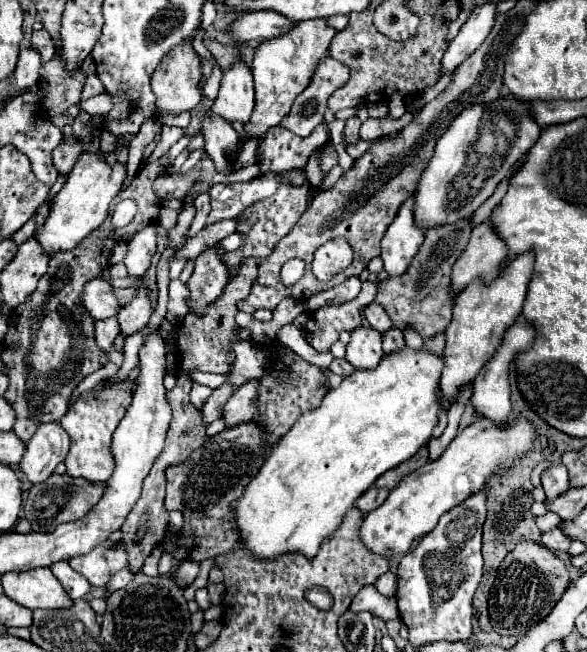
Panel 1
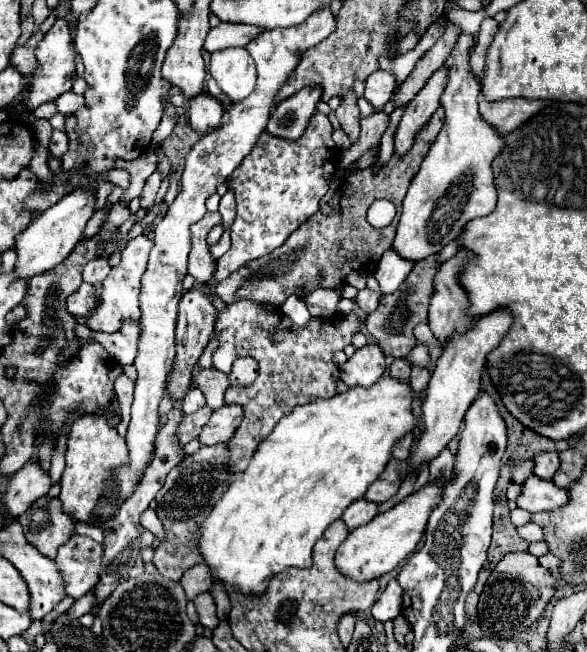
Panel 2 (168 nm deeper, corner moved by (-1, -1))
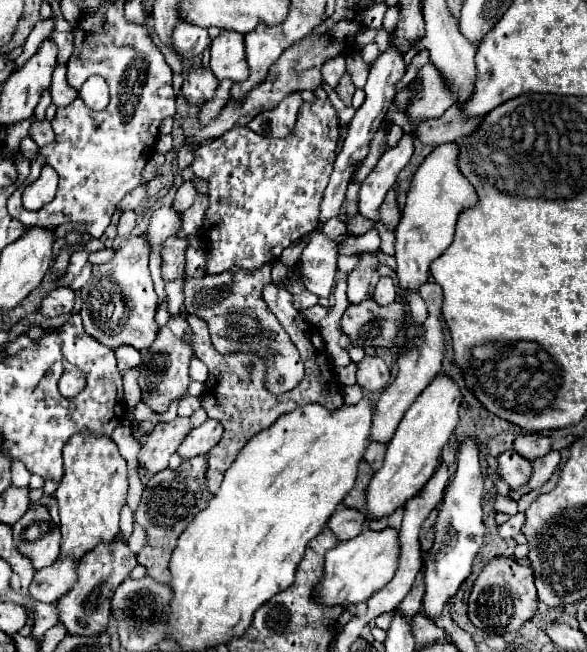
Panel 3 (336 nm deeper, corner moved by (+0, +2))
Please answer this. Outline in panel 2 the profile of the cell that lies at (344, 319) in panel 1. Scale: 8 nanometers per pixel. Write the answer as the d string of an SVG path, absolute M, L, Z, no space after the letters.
M240 300L236 304L230 304L224 312L220 312L218 320L216 320L216 334L220 336L220 348L212 356L214 368L228 374L232 368L232 362L236 358L242 358L242 356L252 356L260 364L260 374L252 386L232 384L226 390L226 402L232 402L232 404L236 402L236 404L244 406L244 420L238 426L232 440L228 442L228 446L230 446L230 460L228 460L230 472L248 468L256 448L274 430L274 426L280 422L282 416L290 414L300 404L308 404L316 398L330 398L336 394L336 382L340 378L340 368L332 362L332 354L336 350L342 350L346 344L350 344L352 334L360 332L360 326L362 326L360 318L354 312L336 314L336 316L326 318L326 320L312 318L306 326L296 326L294 322L288 320L288 317L279 308L273 308L268 304L266 304L266 308L268 308L268 312L264 312L260 308L260 304L254 304L250 300Z

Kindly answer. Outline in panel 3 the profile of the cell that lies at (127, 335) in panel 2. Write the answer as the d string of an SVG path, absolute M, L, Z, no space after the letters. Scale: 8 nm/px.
M129 345L115 349L115 355L117 355L117 367L119 367L121 373L141 365L141 353L137 353L137 349L129 349Z

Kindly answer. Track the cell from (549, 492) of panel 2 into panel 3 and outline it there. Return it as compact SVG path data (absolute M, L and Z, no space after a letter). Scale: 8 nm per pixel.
M505 451L497 457L499 463L499 473L501 477L507 481L507 485L511 489L519 489L525 481L529 481L529 473L531 473L531 461L521 457L515 451Z

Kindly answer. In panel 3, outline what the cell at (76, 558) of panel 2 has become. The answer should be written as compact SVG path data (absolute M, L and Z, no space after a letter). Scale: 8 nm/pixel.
M67 557L55 561L51 567L39 569L29 585L31 597L41 603L57 601L57 597L61 597L61 593L65 593L69 585L73 585L73 581L77 579L75 569L77 569L77 561Z

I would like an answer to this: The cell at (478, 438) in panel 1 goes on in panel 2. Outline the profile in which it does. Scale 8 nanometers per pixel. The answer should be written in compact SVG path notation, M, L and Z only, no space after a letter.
M438 478L434 482L428 482L426 486L422 486L422 490L406 496L402 502L378 514L368 524L354 528L336 552L338 568L354 580L370 580L394 570L402 560L406 560L406 556L410 556L416 550L432 510L438 508L444 498L448 482L450 478Z

